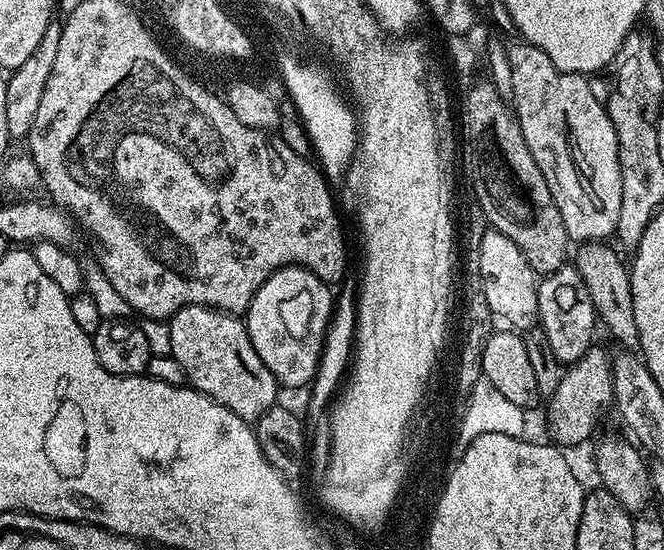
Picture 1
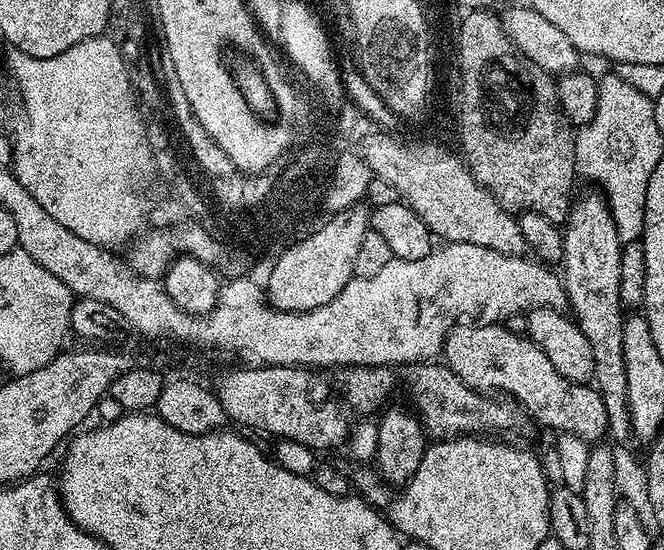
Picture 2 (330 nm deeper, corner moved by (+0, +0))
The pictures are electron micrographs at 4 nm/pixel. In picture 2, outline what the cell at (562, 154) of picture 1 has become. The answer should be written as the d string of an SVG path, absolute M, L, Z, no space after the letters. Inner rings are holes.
M592 190L589 196L575 201L568 213L564 234L564 259L562 279L568 295L568 305L576 325L586 334L590 350L594 354L594 386L606 402L608 436L624 444L633 439L630 410L627 408L626 365L623 358L623 324L625 309L620 302L618 277L622 262L618 230L608 209L608 202L599 191Z

